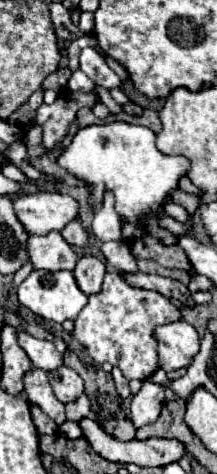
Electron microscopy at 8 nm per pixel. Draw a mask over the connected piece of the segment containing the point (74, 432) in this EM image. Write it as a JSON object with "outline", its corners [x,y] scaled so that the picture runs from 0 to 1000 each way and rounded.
{"outline":[[[295,890],[295,895],[276,895],[267,907],[276,907],[304,924],[378,924],[378,920],[387,920],[359,890]]]}

